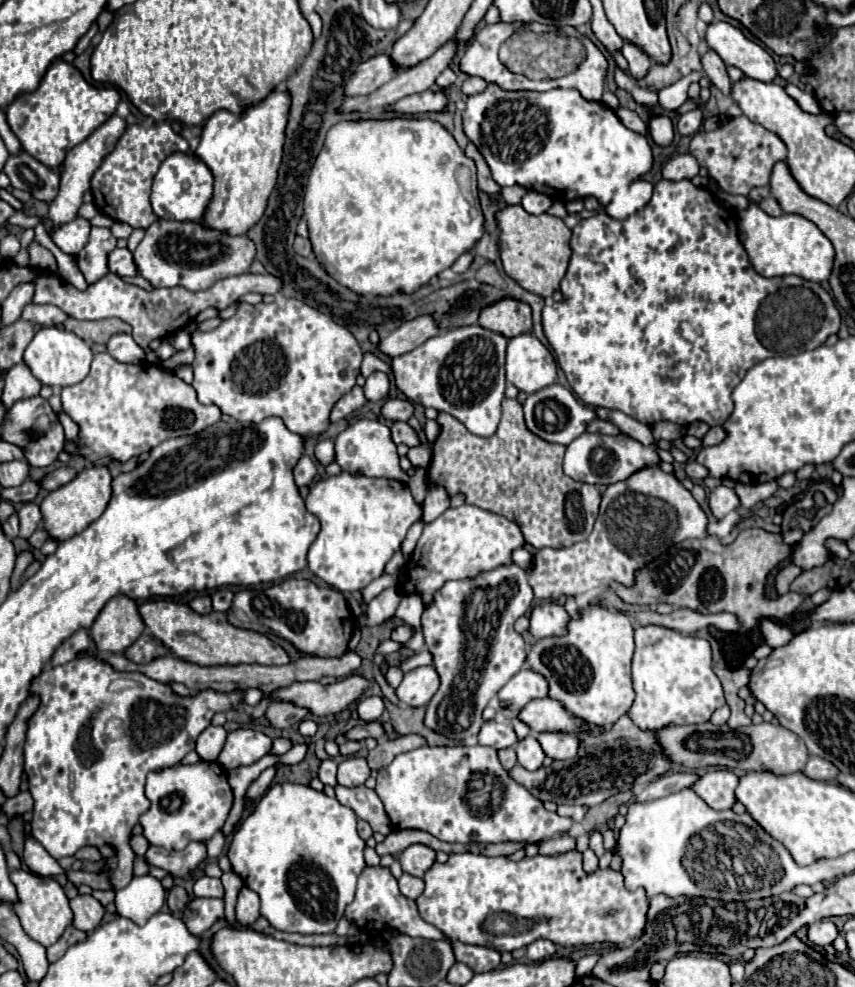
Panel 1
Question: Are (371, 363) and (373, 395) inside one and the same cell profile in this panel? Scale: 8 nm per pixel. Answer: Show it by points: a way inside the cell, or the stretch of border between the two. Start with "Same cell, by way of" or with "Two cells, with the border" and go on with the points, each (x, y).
Two cells, with the border (366, 378), (374, 374), (374, 372), (385, 372), (385, 374), (387, 374), (387, 376), (389, 376), (389, 379), (391, 380), (391, 386), (389, 390)

